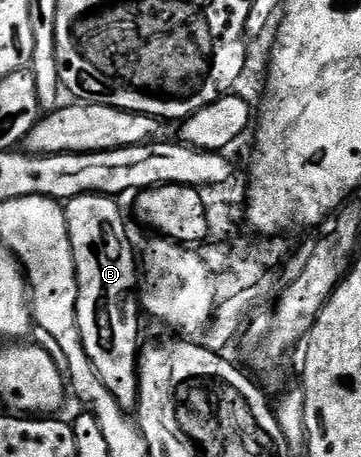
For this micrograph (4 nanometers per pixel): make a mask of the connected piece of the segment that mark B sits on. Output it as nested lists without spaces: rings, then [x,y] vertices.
[[[85,193],[79,197],[74,197],[72,200],[65,202],[64,208],[66,210],[66,222],[68,223],[68,239],[72,243],[72,259],[76,263],[76,287],[78,288],[78,294],[76,295],[76,319],[78,320],[78,326],[80,327],[80,339],[84,343],[84,351],[88,351],[88,359],[92,359],[92,367],[96,367],[96,375],[100,375],[101,381],[104,382],[104,387],[108,387],[108,391],[112,391],[113,397],[116,399],[116,403],[120,403],[120,407],[127,411],[134,411],[138,408],[138,359],[140,356],[140,344],[138,345],[138,313],[140,314],[140,297],[136,290],[140,285],[140,261],[136,256],[136,249],[134,253],[134,245],[130,242],[130,237],[126,234],[126,221],[122,218],[122,209],[117,205],[113,196],[105,193]]]

